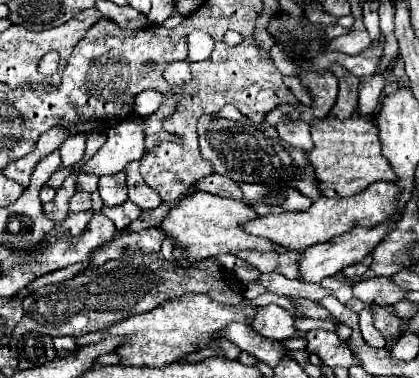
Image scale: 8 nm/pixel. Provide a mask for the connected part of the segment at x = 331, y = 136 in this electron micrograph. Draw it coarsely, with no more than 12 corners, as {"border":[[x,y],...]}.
{"border":[[362,116],[312,126],[308,160],[324,196],[396,182]]}

